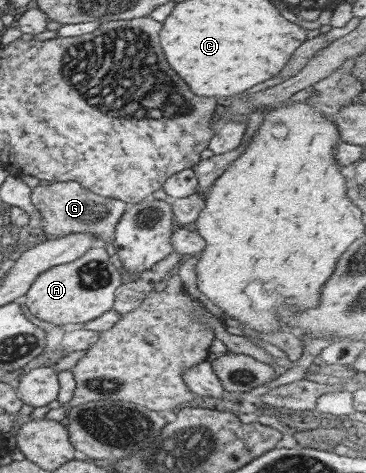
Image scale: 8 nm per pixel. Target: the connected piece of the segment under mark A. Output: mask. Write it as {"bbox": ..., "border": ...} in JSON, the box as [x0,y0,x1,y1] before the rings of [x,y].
{"bbox":[21,245,121,324],"border":[[[103,245],[88,249],[80,258],[58,264],[43,271],[28,287],[23,294],[21,302],[28,308],[28,312],[44,320],[44,323],[57,324],[82,324],[92,320],[114,308],[113,298],[115,288],[121,284],[118,268],[112,265],[113,256]]]}

